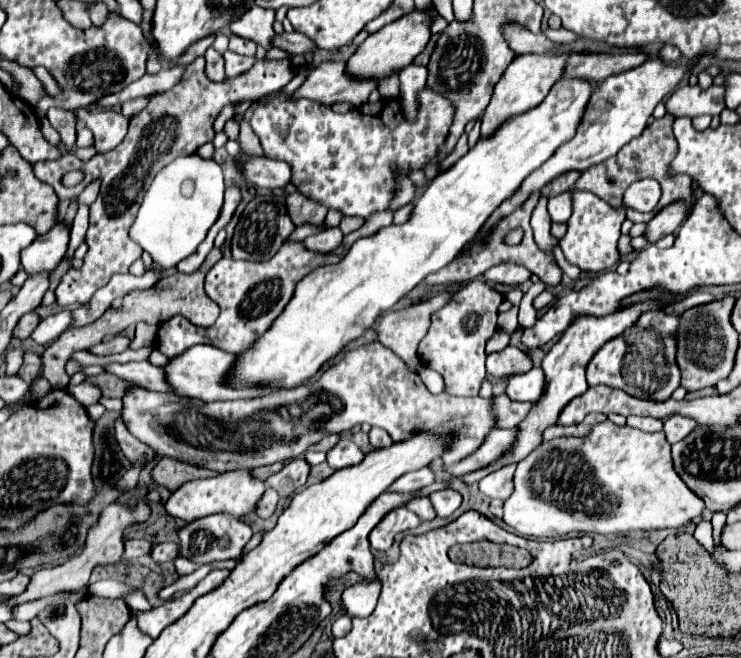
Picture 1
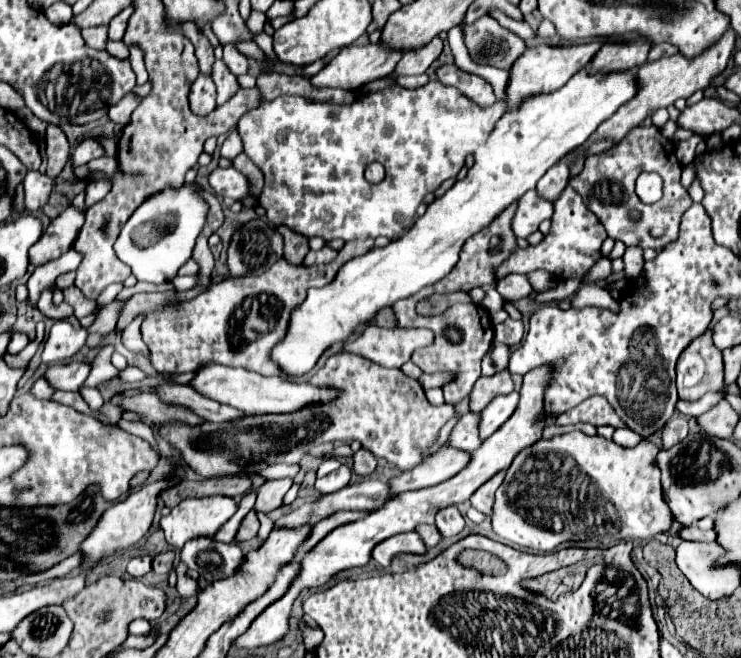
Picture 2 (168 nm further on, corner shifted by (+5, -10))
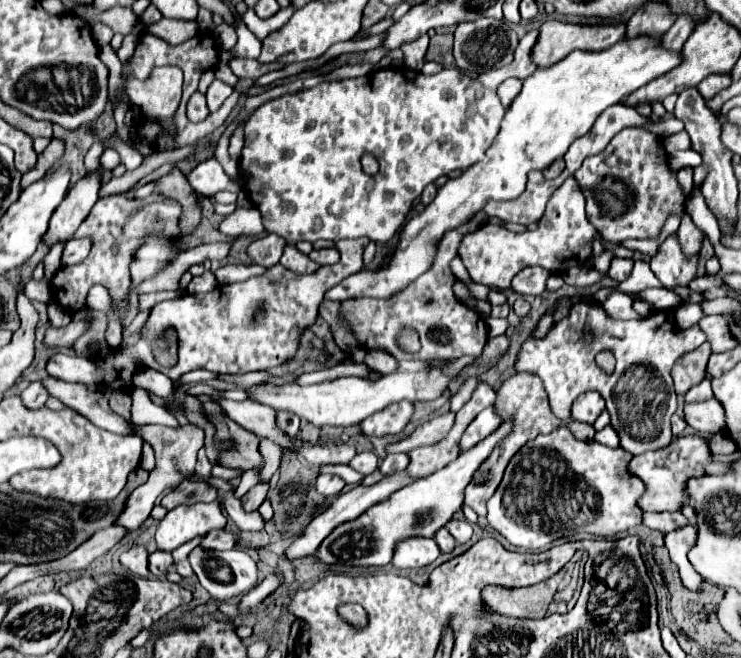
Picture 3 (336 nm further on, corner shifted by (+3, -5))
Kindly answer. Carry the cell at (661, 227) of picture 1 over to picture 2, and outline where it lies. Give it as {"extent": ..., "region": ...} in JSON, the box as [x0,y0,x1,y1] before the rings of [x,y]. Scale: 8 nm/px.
{"extent":[623,246,643,280],"region":[[[631,246],[625,250],[623,254],[623,272],[625,272],[625,278],[627,280],[633,280],[641,274],[643,270],[643,250],[637,248],[637,246]]]}

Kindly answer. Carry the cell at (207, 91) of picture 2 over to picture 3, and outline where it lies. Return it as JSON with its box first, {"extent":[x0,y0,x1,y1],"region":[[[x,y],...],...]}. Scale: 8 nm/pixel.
{"extent":[187,91,209,121],"region":[[[195,91],[187,103],[187,117],[191,121],[201,121],[209,115],[209,109],[207,109],[207,101],[205,101],[205,95]]]}

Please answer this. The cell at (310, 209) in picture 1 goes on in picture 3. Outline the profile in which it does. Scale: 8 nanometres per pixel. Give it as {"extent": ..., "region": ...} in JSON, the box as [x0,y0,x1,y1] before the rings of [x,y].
{"extent":[279,245,319,273],"region":[[[285,245],[283,249],[283,257],[279,261],[283,267],[291,269],[293,273],[313,273],[319,269],[319,265],[315,261],[311,261],[305,253],[301,253],[295,245]]]}

